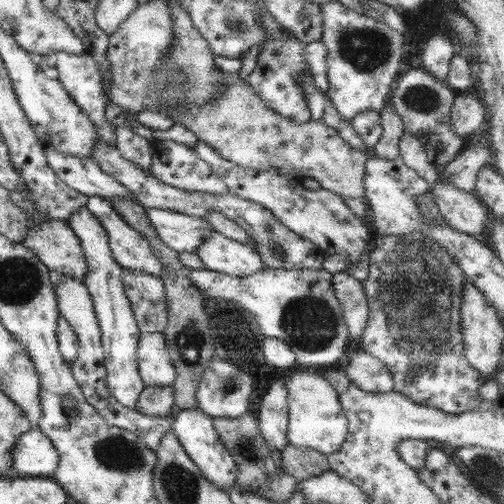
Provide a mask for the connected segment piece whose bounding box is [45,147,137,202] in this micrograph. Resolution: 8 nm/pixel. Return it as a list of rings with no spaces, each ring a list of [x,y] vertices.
[[[45,147],[45,155],[48,166],[56,176],[70,188],[87,197],[127,198],[137,202],[135,196],[120,182],[106,174],[93,158],[65,155],[52,147]]]

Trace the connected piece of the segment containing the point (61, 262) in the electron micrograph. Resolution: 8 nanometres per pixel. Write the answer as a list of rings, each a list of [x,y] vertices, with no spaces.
[[[52,220],[30,226],[21,242],[53,275],[68,275],[83,282],[88,272],[80,239],[67,220]]]

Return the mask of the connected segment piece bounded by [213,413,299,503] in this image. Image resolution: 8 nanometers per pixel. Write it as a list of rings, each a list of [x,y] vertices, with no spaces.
[[[250,413],[238,418],[213,418],[213,425],[224,448],[232,455],[238,466],[238,485],[248,489],[252,494],[283,503],[288,500],[299,484],[296,478],[284,470],[281,453],[272,448],[262,436],[258,419]]]

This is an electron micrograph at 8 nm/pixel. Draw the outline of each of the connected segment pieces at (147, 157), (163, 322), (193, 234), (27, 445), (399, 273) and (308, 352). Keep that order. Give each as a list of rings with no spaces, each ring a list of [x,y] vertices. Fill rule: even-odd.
[[[116,126],[115,147],[126,160],[135,162],[141,170],[149,170],[152,160],[152,147],[148,139],[134,134],[131,128]]]
[[[127,268],[121,276],[139,332],[163,333],[168,324],[168,303],[162,277]]]
[[[149,208],[145,214],[158,238],[176,252],[196,253],[203,243],[203,236],[208,231],[215,231],[204,217],[188,216],[161,208]]]
[[[30,429],[13,444],[11,455],[17,476],[54,478],[60,464],[52,441],[39,429]]]
[[[415,230],[389,238],[375,235],[369,256],[369,274],[363,282],[369,313],[366,327],[362,330],[362,350],[388,366],[393,375],[393,391],[414,403],[426,404],[428,408],[452,415],[476,409],[483,400],[479,388],[487,378],[472,368],[464,355],[460,318],[463,284],[468,281],[464,271],[437,242]]]
[[[189,269],[189,279],[208,298],[232,300],[254,315],[264,337],[279,339],[296,355],[296,367],[333,365],[345,355],[348,326],[336,298],[332,273],[324,269],[262,269],[248,276],[232,276],[208,269]]]

